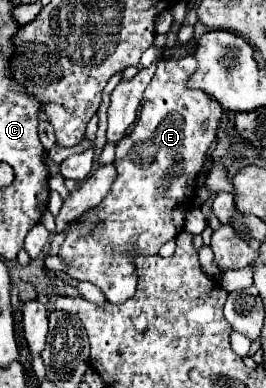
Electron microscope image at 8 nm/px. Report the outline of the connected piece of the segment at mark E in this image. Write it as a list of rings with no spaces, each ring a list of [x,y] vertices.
[[[165,58],[159,62],[153,80],[149,82],[147,90],[143,92],[141,112],[127,136],[123,136],[115,144],[115,170],[117,178],[103,198],[101,204],[89,208],[81,214],[71,230],[67,232],[61,248],[59,258],[65,262],[65,274],[75,278],[77,282],[91,282],[95,284],[111,304],[121,304],[135,294],[137,274],[133,270],[133,258],[125,254],[125,250],[133,250],[137,254],[157,254],[159,248],[177,238],[183,232],[185,214],[191,208],[191,200],[195,198],[195,178],[207,160],[207,150],[211,150],[217,138],[217,126],[221,120],[221,104],[201,92],[191,90],[187,86],[189,76],[197,70],[195,58]]]

